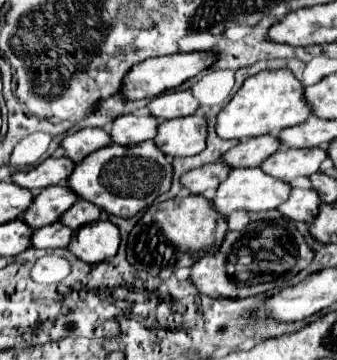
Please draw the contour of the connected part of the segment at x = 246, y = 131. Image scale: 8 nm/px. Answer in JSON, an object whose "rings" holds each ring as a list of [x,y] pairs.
{"rings":[[[266,69],[248,77],[230,103],[220,111],[216,133],[224,139],[280,133],[280,129],[298,125],[310,115],[312,109],[308,109],[308,103],[304,101],[304,85],[294,77],[294,73],[288,69]]]}

